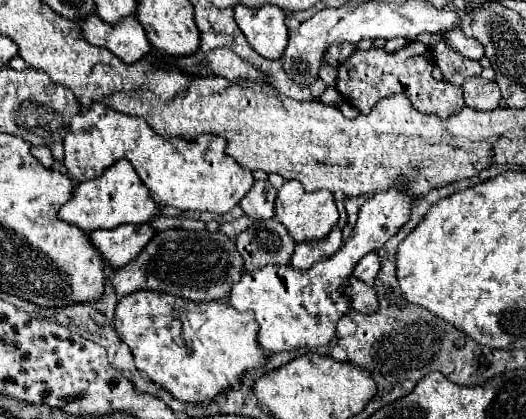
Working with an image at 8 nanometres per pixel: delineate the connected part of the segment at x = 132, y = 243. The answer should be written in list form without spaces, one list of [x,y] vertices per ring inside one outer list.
[[[121,224],[111,230],[95,230],[89,236],[113,268],[123,268],[155,236],[155,228],[151,224]]]

